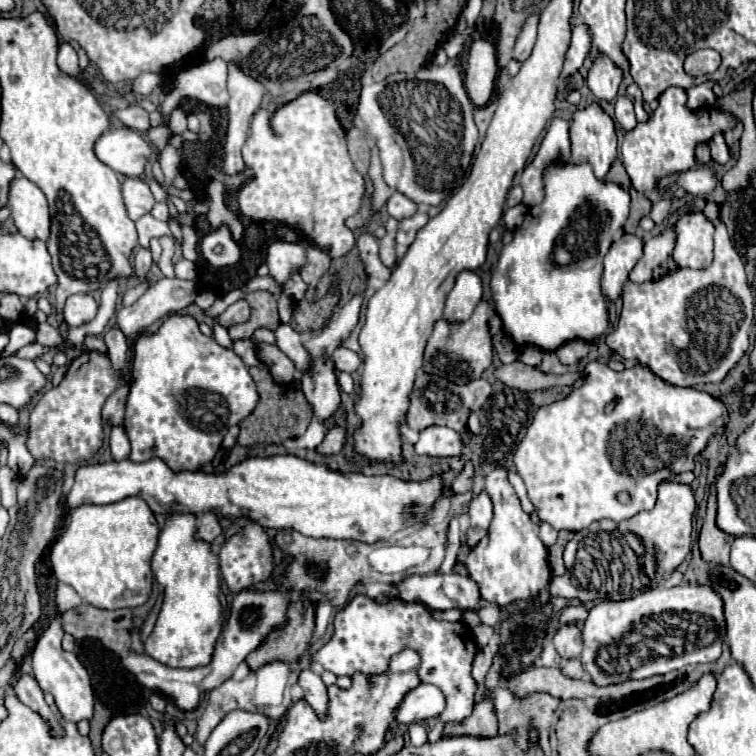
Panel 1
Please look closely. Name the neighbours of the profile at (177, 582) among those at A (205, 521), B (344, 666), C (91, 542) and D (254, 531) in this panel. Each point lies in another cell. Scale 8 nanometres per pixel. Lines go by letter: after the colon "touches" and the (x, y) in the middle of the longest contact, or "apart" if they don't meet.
A: touches (196, 532)
B: apart
C: touches (153, 555)
D: touches (219, 564)

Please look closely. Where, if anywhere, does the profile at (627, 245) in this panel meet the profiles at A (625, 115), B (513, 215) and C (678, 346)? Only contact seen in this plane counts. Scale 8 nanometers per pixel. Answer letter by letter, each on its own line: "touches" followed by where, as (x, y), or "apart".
A: apart
B: apart
C: touches (622, 287)

